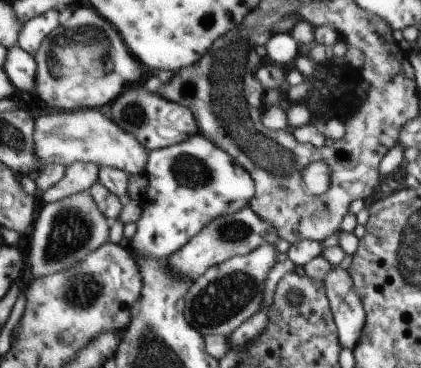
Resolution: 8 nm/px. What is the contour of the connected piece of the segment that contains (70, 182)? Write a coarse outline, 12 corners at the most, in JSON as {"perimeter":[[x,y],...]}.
{"perimeter":[[78,162],[66,177],[44,191],[55,204],[93,189],[101,181],[101,165]]}

